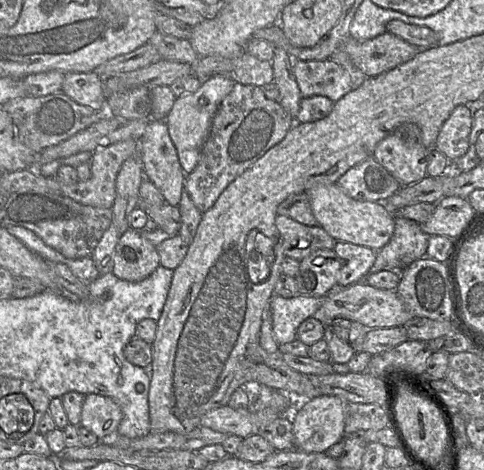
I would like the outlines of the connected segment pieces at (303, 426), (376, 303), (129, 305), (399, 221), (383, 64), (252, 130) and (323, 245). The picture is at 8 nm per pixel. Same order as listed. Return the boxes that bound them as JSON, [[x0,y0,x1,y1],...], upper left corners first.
[[291,395,345,453],[313,282,414,328],[88,266,174,321],[369,217,430,273],[345,31,420,78],[185,83,294,211],[275,215,337,261]]

